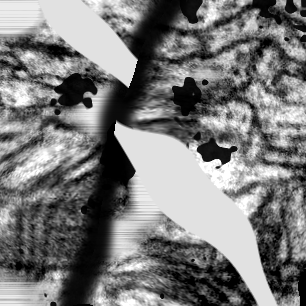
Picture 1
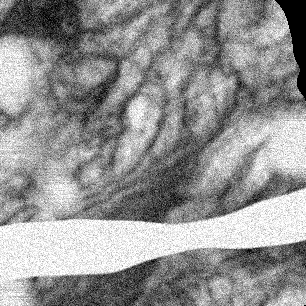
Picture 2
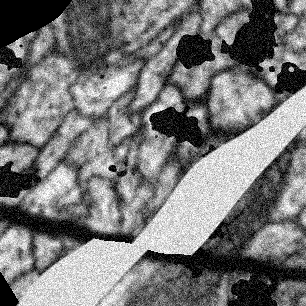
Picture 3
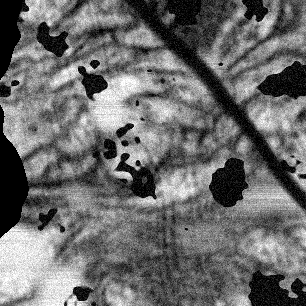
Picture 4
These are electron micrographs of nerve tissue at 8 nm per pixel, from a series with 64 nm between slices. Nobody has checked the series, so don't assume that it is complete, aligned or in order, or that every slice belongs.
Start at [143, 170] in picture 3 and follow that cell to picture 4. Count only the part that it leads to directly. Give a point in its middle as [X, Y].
[225, 129]

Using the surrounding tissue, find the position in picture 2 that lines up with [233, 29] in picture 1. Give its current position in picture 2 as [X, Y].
[185, 9]

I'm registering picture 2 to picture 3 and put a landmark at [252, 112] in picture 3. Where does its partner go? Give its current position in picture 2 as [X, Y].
[220, 95]

